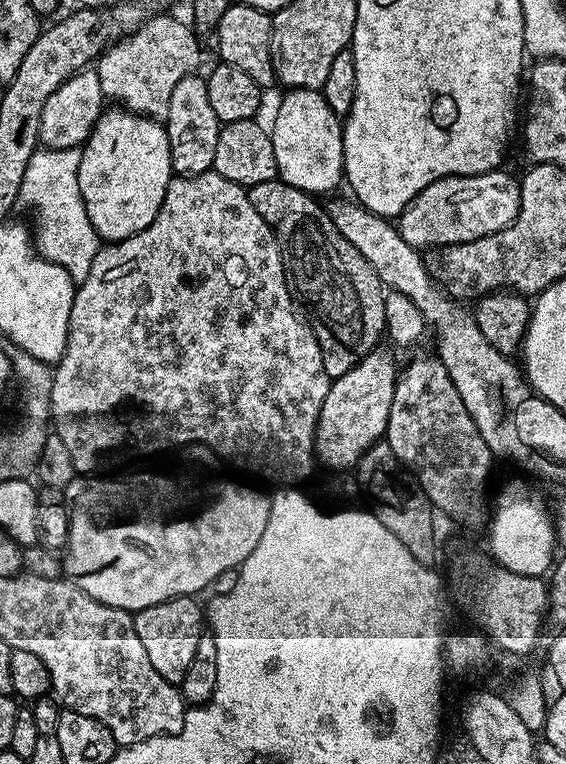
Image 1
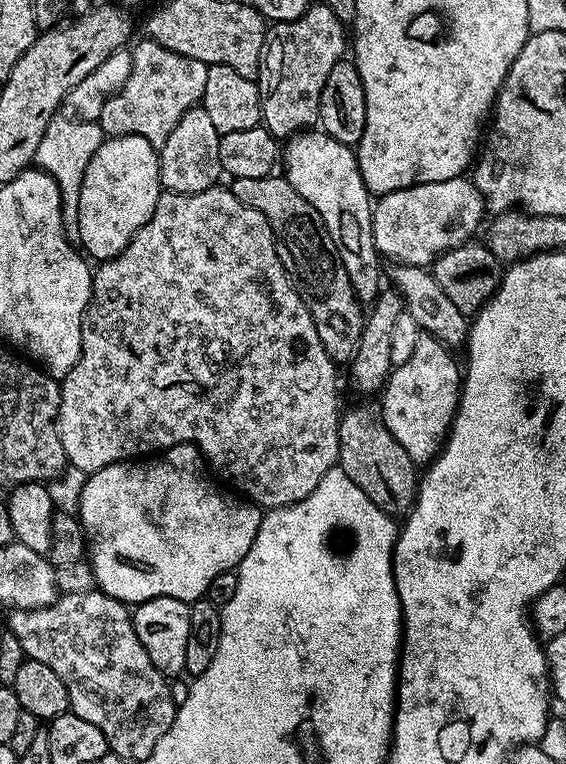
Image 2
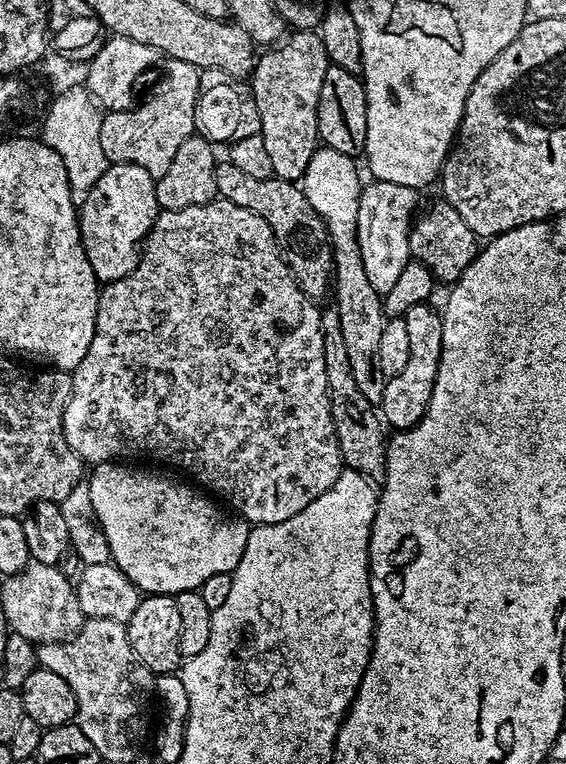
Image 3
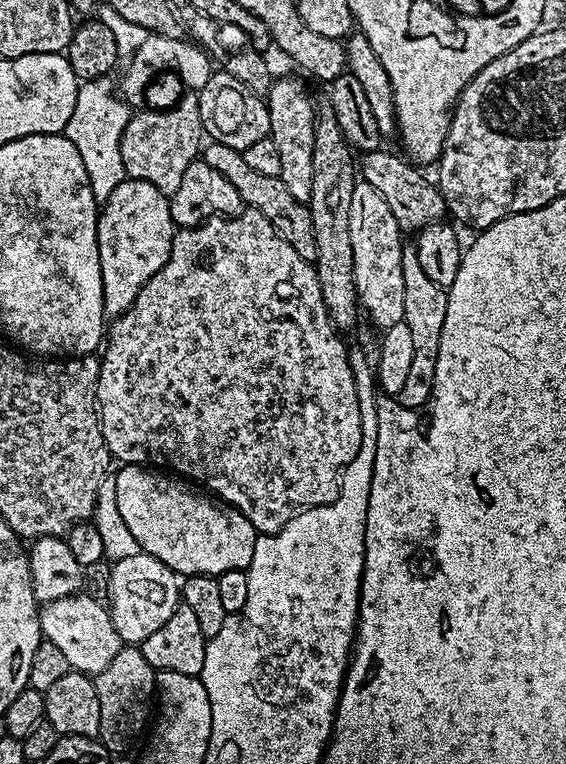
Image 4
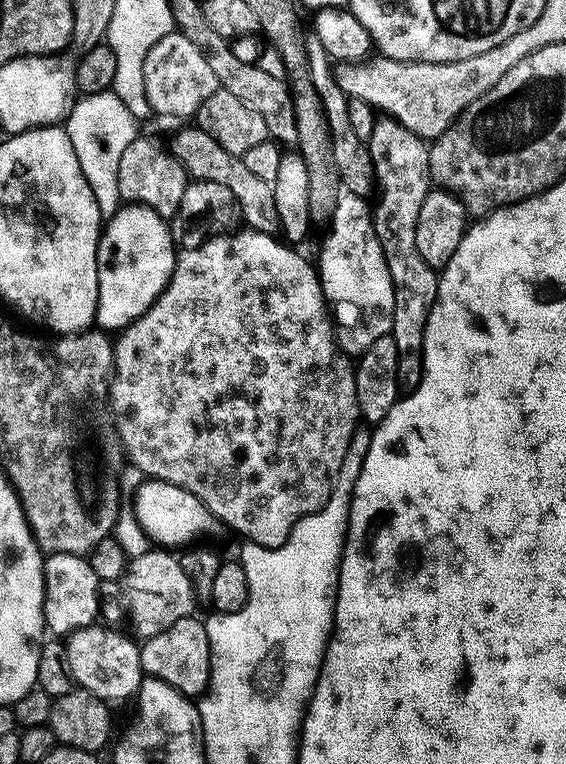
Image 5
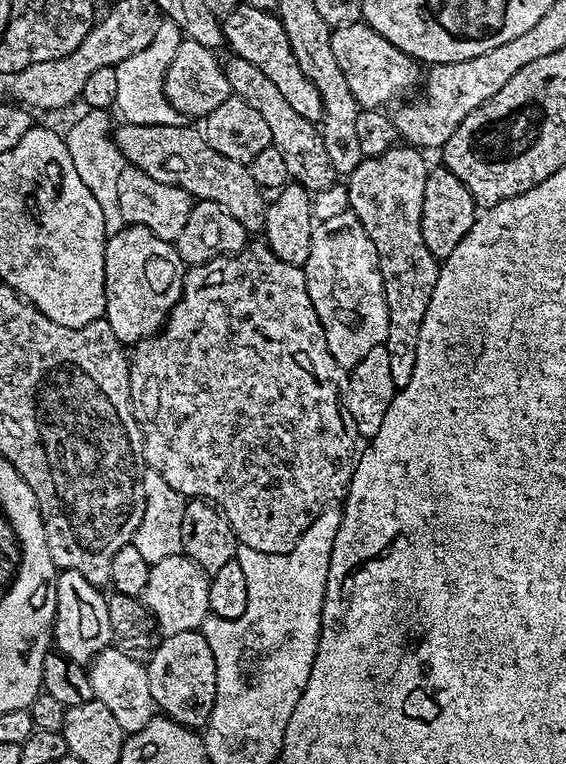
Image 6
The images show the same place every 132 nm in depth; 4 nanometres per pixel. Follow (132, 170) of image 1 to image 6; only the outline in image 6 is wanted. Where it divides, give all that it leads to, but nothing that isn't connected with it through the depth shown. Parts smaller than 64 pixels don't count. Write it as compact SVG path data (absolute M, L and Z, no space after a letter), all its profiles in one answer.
M133 223L131 226L125 226L120 229L118 234L108 236L104 246L104 316L107 319L108 325L114 330L117 340L121 345L131 346L136 343L137 340L143 340L146 336L151 336L161 327L161 317L152 316L155 312L161 312L161 314L167 313L172 309L180 300L180 291L184 285L184 274L186 271L186 265L181 260L180 255L177 254L175 247L169 241L158 238L155 232L146 230L142 226L138 226Z

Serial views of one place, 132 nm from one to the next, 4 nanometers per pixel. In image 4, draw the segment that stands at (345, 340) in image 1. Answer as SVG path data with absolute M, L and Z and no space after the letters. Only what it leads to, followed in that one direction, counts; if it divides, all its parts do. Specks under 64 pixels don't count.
M208 142L203 145L202 159L206 162L206 166L218 170L218 174L222 174L222 178L226 178L226 182L230 182L230 186L234 186L234 190L238 190L241 201L249 209L261 212L286 238L286 242L290 242L290 246L294 246L294 250L298 250L298 254L302 254L304 260L315 261L312 216L308 212L308 206L298 202L298 198L294 198L294 194L290 194L290 190L286 190L286 186L279 176L258 174L258 170L253 170L251 166L246 166L243 152L215 142Z

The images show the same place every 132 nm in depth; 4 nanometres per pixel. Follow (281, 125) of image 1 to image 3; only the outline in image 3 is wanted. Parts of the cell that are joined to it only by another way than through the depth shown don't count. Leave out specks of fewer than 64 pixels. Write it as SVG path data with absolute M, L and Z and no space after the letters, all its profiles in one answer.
M319 147L307 163L306 174L300 181L304 189L307 201L324 220L328 230L328 240L332 243L332 270L334 273L334 307L339 315L339 323L342 325L343 339L346 341L347 357L350 358L351 369L354 372L355 383L358 390L372 405L379 406L382 402L382 394L386 394L386 382L388 377L382 374L378 366L378 349L382 343L382 330L384 329L384 301L381 293L374 290L371 280L366 276L366 266L362 264L362 250L358 238L358 206L362 191L362 179L358 174L357 161L341 151L333 148Z

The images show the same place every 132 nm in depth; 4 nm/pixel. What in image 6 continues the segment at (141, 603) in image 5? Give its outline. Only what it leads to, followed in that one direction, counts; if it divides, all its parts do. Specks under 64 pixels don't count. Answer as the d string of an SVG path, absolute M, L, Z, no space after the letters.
M181 554L162 558L162 562L149 567L142 603L164 636L186 630L200 630L204 627L204 619L210 614L208 583L209 577L189 556Z

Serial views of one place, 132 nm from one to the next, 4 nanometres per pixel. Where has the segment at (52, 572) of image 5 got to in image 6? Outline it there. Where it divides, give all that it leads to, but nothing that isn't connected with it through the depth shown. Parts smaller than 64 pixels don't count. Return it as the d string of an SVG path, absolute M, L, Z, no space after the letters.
M63 570L55 577L54 603L56 614L52 622L52 635L55 647L63 656L87 665L95 653L113 643L105 593L97 585L86 582L78 570Z

